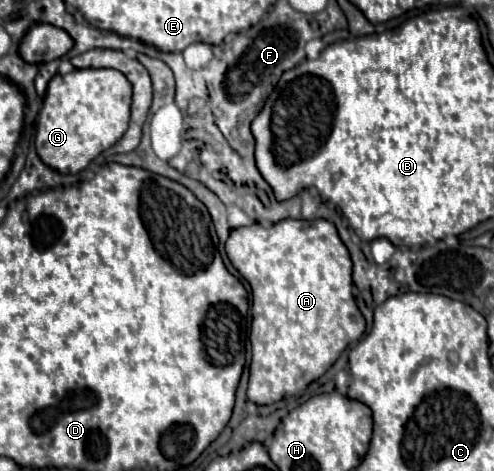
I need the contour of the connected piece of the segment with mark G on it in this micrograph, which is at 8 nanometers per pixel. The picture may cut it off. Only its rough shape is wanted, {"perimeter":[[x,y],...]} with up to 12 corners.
{"perimeter":[[117,69],[55,75],[37,121],[43,163],[79,173],[127,131]]}

